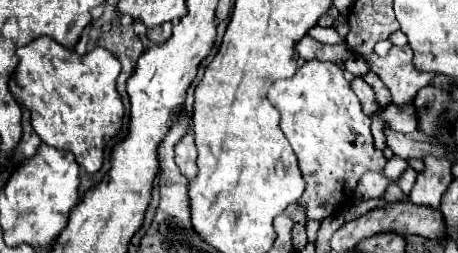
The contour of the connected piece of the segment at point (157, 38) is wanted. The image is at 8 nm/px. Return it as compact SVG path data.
M164 24L164 26L158 26L156 30L148 30L148 40L152 44L164 44L168 42L168 38L172 36L172 24Z

